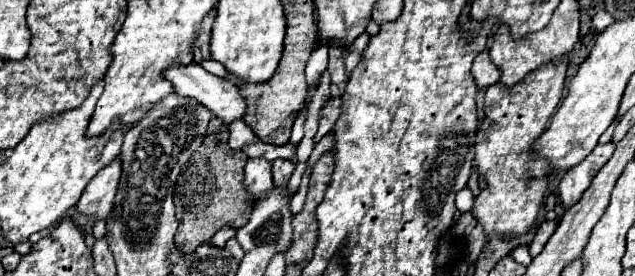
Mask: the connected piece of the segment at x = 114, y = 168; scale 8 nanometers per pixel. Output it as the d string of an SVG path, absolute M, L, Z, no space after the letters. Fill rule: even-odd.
M117 156L113 162L101 168L97 178L89 182L89 186L85 188L85 194L81 196L81 202L77 204L77 210L89 216L95 216L95 220L107 218L107 214L113 208L119 176L121 176L121 156Z

